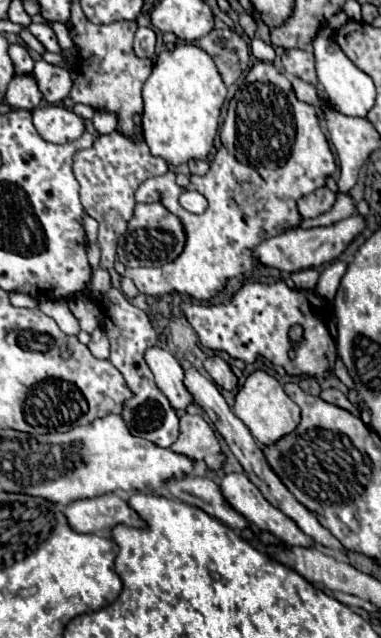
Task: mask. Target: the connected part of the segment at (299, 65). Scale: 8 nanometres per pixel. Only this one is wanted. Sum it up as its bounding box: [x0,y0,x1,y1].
[282,49,326,101]

